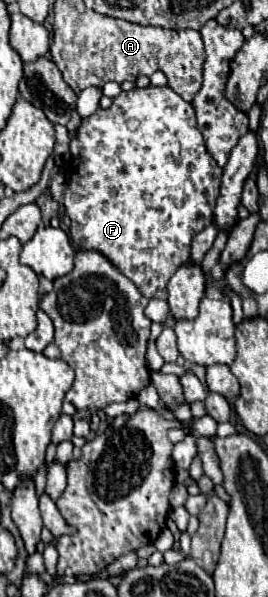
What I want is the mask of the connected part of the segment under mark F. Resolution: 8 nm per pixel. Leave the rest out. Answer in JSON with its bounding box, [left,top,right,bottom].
[63,86,223,298]

